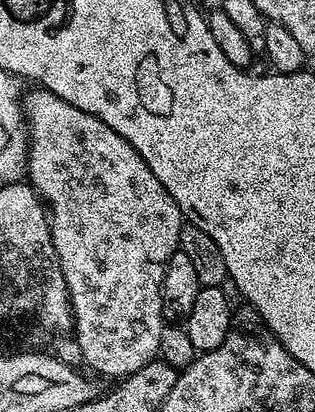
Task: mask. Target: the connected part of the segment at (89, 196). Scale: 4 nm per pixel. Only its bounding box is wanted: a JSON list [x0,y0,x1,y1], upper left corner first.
[25,90,183,378]

